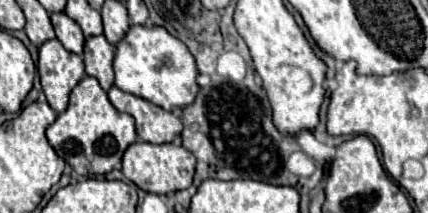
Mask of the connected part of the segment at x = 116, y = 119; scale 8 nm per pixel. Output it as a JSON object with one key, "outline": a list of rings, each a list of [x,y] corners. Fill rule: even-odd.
{"outline":[[[84,76],[72,90],[68,108],[54,120],[54,124],[48,126],[46,138],[56,154],[66,160],[78,174],[96,176],[118,168],[126,148],[136,142],[138,134],[134,130],[134,118],[130,114],[118,112],[110,104],[96,78]]]}

